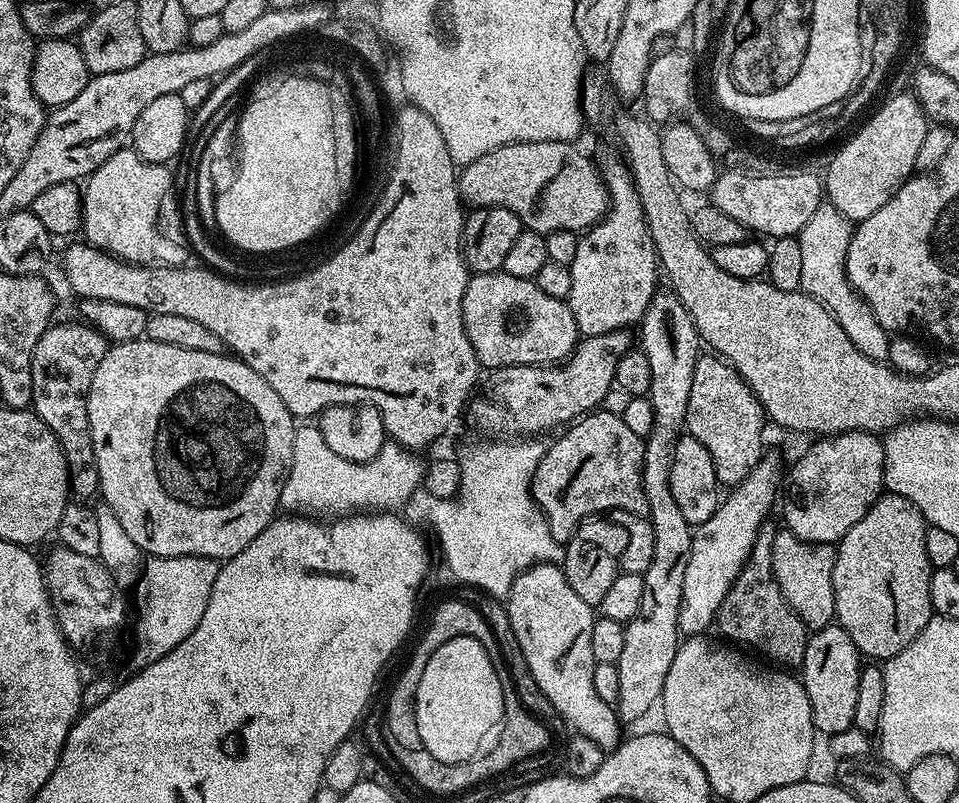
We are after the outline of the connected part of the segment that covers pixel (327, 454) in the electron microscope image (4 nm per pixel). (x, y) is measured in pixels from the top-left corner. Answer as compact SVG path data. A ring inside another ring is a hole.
M301 423L298 432L302 437L302 452L304 448L308 461L291 464L284 478L280 489L280 508L289 508L292 511L289 513L307 514L312 518L339 518L361 510L388 512L403 509L404 503L421 491L426 475L425 465L416 457L419 455L401 447L396 441L385 441L382 450L378 450L370 462L350 462L346 458L338 458L338 454L326 446L326 438L322 438L315 423Z

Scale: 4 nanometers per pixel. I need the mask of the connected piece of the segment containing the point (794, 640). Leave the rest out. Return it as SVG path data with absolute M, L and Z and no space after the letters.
M768 530L761 531L760 536L754 542L752 552L748 555L748 561L745 562L744 569L742 569L740 576L732 584L732 588L726 594L726 598L718 610L715 627L717 629L720 628L722 635L729 636L729 638L724 638L743 646L745 649L753 648L754 651L761 652L762 655L769 656L772 660L777 660L777 662L772 661L777 665L788 666L784 664L796 664L796 666L800 666L804 663L804 655L806 654L810 632L800 621L798 614L786 602L782 590L776 584L775 578L772 577L773 537L771 531L769 533Z

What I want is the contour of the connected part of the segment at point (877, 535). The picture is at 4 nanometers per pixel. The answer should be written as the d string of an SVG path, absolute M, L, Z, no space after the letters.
M881 494L835 545L835 623L850 634L857 650L873 661L887 662L906 650L933 619L930 578L934 569L926 558L928 527L914 502Z

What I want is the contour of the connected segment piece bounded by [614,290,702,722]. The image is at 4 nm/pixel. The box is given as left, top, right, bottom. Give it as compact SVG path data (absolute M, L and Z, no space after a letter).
M671 290L657 291L644 311L638 325L639 347L649 359L648 400L654 410L654 426L644 440L644 469L642 482L648 503L646 519L654 530L654 559L650 570L644 572L642 606L638 614L624 625L626 643L622 658L615 664L618 670L618 698L615 710L621 721L640 720L652 707L661 703L666 674L674 662L676 649L682 643L678 626L678 610L682 606L682 581L686 578L686 562L690 562L693 525L686 522L674 494L670 494L670 468L674 450L686 425L686 406L690 402L690 382L694 382L696 359L702 354L702 341L696 333L694 322Z

